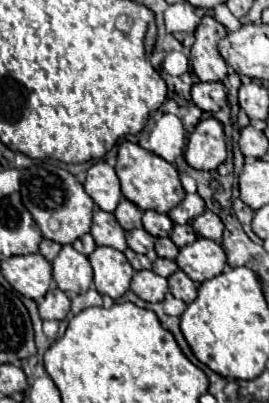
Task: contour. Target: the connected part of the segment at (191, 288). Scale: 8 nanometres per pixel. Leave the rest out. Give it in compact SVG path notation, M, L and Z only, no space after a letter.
M175 271L169 277L169 293L185 303L191 303L197 297L197 285L183 271Z

